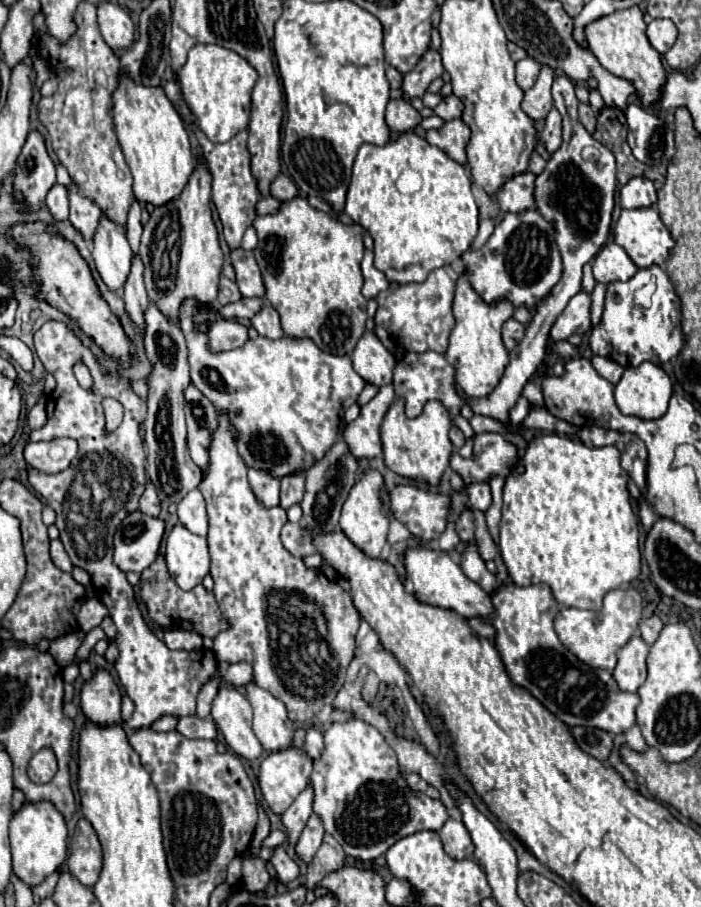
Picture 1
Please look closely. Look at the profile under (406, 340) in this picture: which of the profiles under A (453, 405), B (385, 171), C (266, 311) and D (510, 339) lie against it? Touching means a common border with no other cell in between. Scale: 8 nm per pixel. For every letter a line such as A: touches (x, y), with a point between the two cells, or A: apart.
A: touches (427, 350)
B: touches (424, 279)
C: apart
D: apart

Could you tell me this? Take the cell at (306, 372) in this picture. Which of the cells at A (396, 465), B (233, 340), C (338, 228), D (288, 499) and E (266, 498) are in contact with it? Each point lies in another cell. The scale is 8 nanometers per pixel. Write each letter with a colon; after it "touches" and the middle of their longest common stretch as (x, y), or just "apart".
A: apart
B: touches (223, 350)
C: touches (317, 346)
D: touches (291, 474)
E: touches (265, 473)

